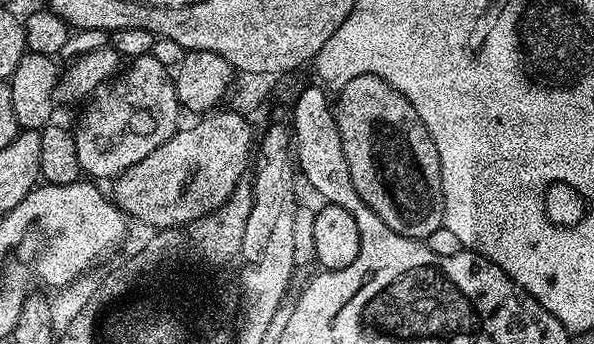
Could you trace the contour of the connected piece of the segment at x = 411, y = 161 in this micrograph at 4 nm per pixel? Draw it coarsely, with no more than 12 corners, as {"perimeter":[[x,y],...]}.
{"perimeter":[[381,76],[333,102],[357,196],[393,232],[443,225],[441,160]]}

